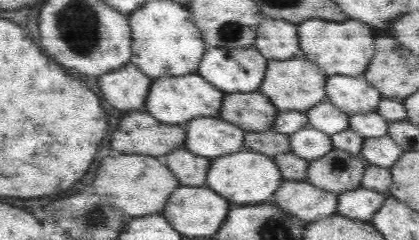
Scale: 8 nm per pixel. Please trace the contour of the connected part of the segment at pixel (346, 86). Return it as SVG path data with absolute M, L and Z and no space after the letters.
M329 75L325 91L328 96L326 100L348 115L376 111L378 103L383 99L381 92L364 80L364 75L358 75L356 78L346 75Z

